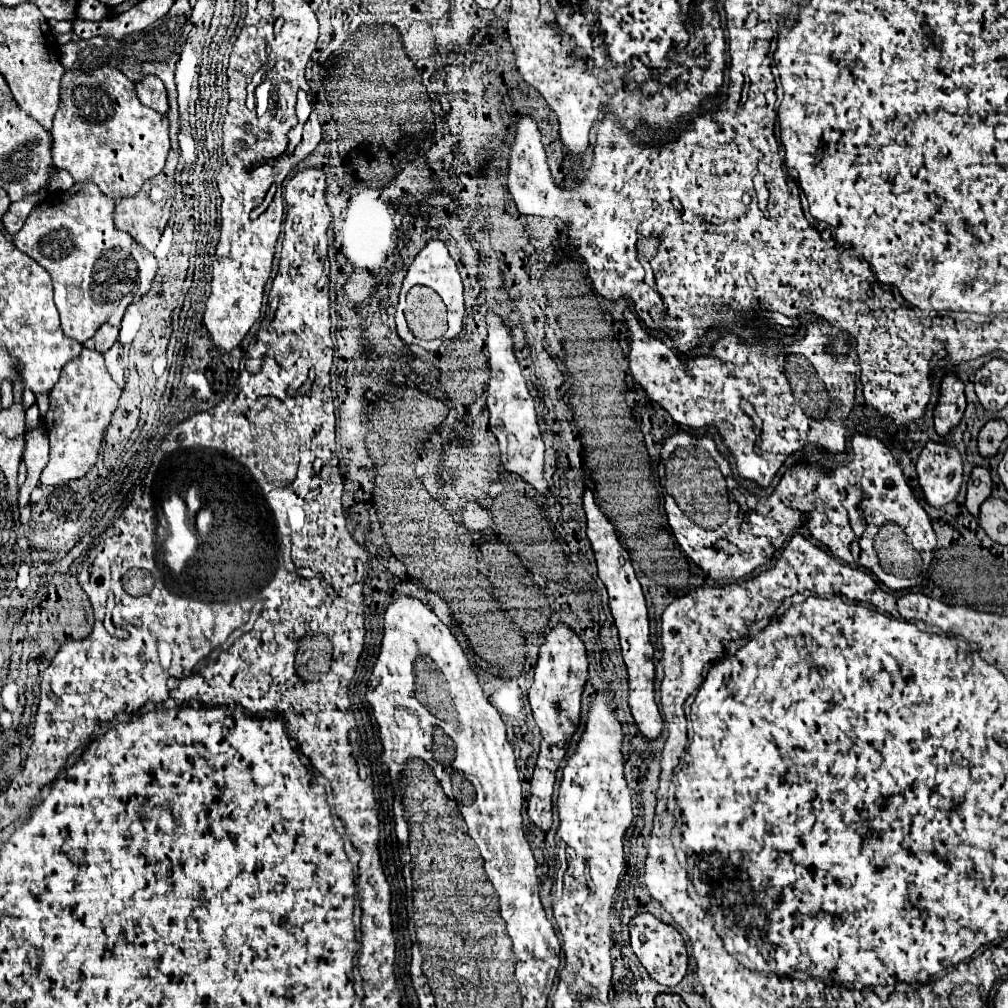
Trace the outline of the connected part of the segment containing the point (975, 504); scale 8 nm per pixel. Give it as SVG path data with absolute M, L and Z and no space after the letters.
M981 466L973 468L971 476L969 476L969 482L967 482L967 510L973 514L973 516L979 516L979 506L991 496L991 478L989 478L989 472Z

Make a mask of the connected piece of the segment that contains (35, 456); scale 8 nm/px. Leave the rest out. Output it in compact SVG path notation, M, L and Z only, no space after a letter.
M35 428L25 434L25 454L23 464L27 470L27 478L19 488L19 506L23 508L29 502L33 488L39 484L39 476L49 462L49 440L43 428Z

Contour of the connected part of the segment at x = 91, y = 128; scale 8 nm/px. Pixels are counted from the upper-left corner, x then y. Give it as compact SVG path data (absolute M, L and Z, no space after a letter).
M103 66L85 74L85 86L79 86L79 70L67 70L61 78L61 100L53 118L53 164L71 172L75 180L95 182L103 194L113 200L135 196L141 184L157 176L169 152L169 120L167 116L143 106L135 96L135 84L117 68Z

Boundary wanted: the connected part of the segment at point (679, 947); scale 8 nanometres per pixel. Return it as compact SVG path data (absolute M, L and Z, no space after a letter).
M653 914L635 916L629 924L629 930L631 930L631 946L637 958L641 960L641 964L647 968L649 976L663 986L677 986L687 974L687 966L689 966L687 946L681 934L673 926L657 920Z

